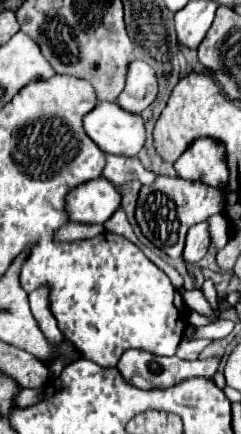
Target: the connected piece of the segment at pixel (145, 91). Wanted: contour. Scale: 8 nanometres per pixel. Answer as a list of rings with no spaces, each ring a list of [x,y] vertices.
[[[132,61],[126,75],[126,87],[118,95],[116,103],[128,113],[140,113],[154,101],[156,91],[158,83],[154,69],[142,61]]]

